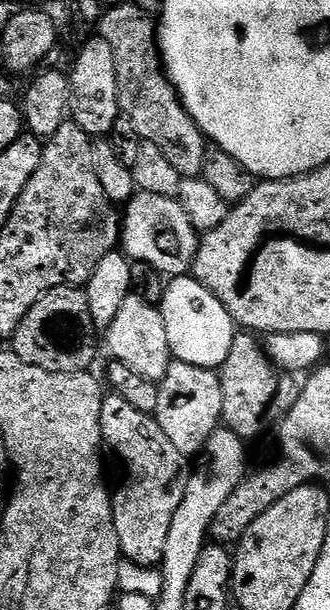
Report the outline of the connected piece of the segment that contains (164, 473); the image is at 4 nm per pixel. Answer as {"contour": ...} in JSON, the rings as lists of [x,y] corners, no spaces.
{"contour":[[[105,395],[100,425],[105,445],[116,451],[124,467],[124,477],[112,492],[114,530],[118,534],[120,555],[127,563],[155,568],[162,562],[170,522],[182,503],[186,472],[180,469],[180,463],[185,463],[186,458],[178,446],[166,438],[155,415],[134,410],[134,406],[121,396]]]}

